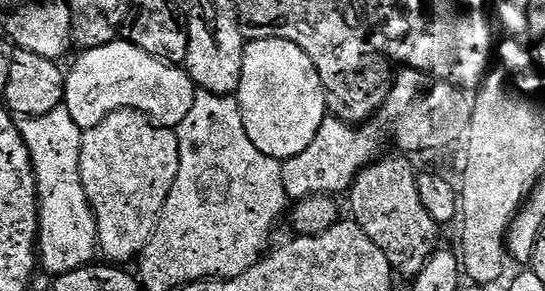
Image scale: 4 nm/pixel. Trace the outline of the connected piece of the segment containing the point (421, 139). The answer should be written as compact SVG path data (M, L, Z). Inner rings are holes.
M400 68L394 74L391 90L377 119L358 125L328 115L317 135L313 135L313 143L309 143L301 155L282 162L283 182L288 198L346 194L355 176L366 165L379 160L384 152L383 140L390 133L399 148L396 150L403 155L427 153L430 149L447 149L454 141L462 142L471 128L472 104L472 98L457 86L440 81L429 73Z

